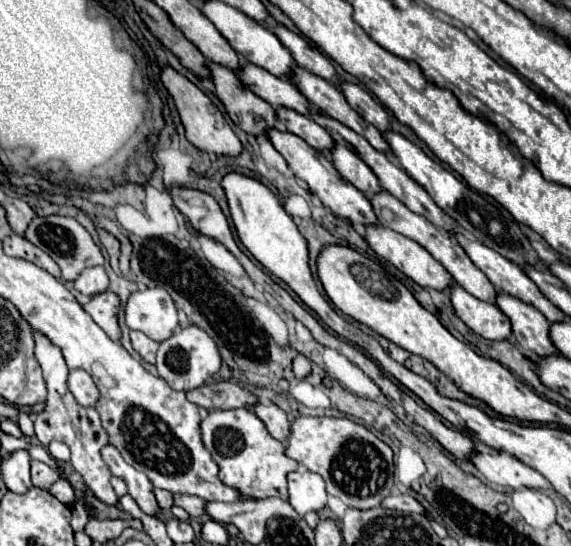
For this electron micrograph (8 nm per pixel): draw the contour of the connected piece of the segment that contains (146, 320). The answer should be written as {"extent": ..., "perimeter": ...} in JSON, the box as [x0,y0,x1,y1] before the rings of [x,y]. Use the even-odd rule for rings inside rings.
{"extent":[124,287,178,341],"perimeter":[[[162,287],[134,291],[128,297],[124,319],[130,329],[142,331],[154,341],[166,341],[178,325],[174,301]]]}

